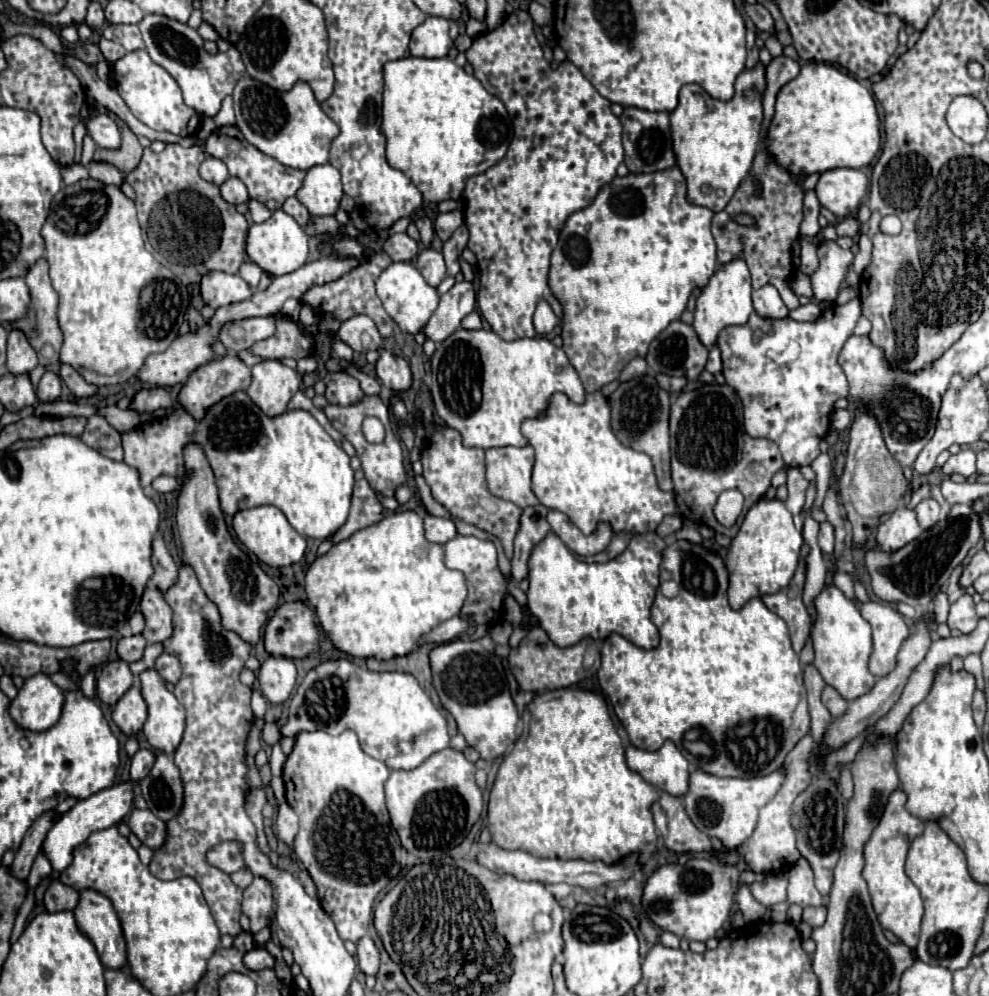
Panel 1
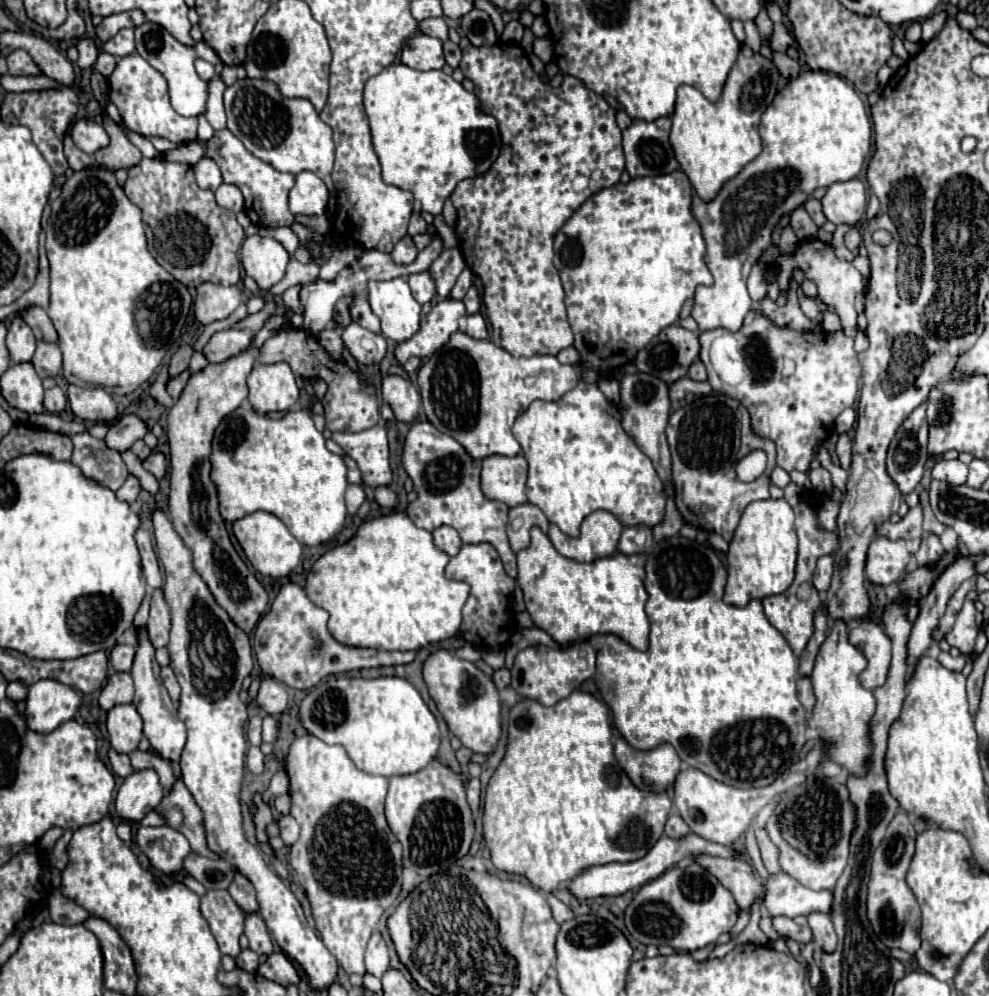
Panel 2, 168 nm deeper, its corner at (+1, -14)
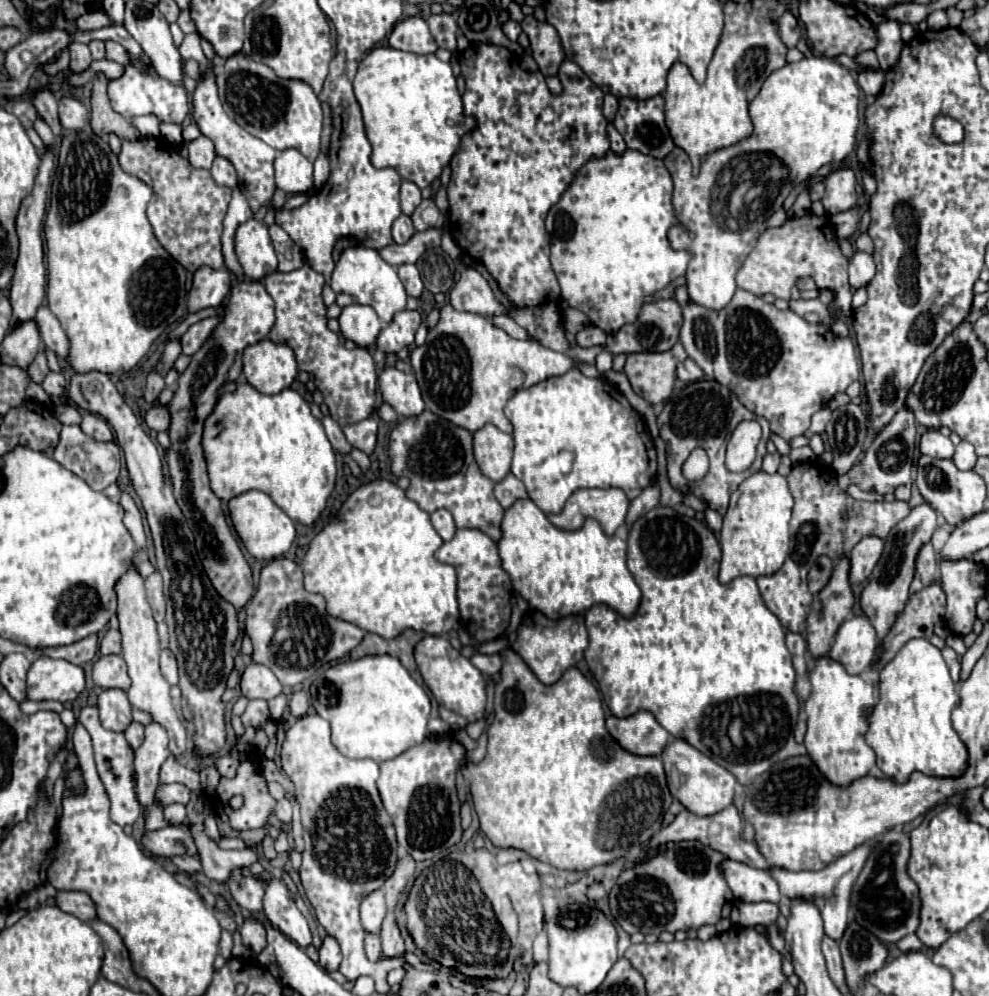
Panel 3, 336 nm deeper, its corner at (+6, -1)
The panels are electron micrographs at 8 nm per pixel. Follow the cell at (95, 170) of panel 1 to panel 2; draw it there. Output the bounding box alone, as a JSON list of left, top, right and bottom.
[62,134,92,170]

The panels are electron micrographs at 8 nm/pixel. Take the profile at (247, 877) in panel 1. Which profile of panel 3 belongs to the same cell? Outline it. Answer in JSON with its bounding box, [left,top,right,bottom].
[227,867,263,913]

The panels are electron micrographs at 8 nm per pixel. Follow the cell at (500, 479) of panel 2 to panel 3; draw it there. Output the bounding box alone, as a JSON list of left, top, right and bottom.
[475,425,513,483]

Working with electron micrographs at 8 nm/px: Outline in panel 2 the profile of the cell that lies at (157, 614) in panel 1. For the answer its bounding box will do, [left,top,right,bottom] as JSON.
[148,588,170,648]

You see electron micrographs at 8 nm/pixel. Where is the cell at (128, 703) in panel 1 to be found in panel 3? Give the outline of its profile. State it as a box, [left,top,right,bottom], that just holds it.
[97,689,131,731]

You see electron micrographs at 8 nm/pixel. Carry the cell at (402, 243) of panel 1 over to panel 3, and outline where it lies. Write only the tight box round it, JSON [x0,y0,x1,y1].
[393,215,415,245]

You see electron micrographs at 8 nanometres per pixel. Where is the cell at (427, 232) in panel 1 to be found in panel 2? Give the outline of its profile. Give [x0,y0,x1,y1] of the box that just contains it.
[408,210,426,236]

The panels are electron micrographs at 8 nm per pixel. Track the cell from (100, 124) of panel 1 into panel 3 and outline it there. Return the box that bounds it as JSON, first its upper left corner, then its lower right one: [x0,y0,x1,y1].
[59,97,89,131]

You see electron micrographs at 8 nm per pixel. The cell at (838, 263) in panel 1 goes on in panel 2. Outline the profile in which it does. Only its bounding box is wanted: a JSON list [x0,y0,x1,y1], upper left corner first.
[776,238,862,338]

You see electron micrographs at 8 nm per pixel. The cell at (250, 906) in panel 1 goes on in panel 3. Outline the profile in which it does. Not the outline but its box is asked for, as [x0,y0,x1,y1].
[241,917,267,953]

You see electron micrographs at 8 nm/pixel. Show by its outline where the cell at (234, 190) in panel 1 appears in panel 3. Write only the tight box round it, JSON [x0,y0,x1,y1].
[211,157,237,189]

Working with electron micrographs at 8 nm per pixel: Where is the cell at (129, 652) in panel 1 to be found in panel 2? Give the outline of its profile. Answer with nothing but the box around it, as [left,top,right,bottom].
[110,644,134,672]

